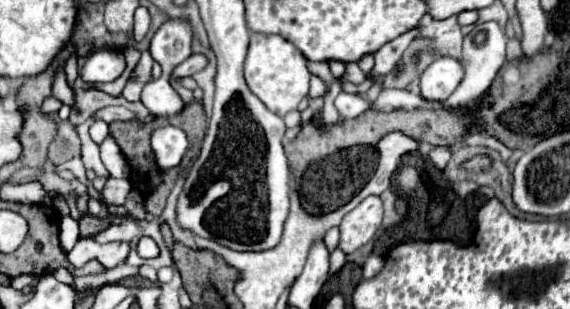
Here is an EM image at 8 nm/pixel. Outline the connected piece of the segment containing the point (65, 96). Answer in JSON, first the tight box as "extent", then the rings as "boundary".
{"extent":[52,70,74,108],"boundary":[[[58,70],[58,72],[56,72],[56,78],[54,78],[54,84],[52,84],[52,90],[54,90],[54,96],[56,96],[62,104],[74,108],[74,94],[72,94],[70,86],[66,84],[64,70]]]}

